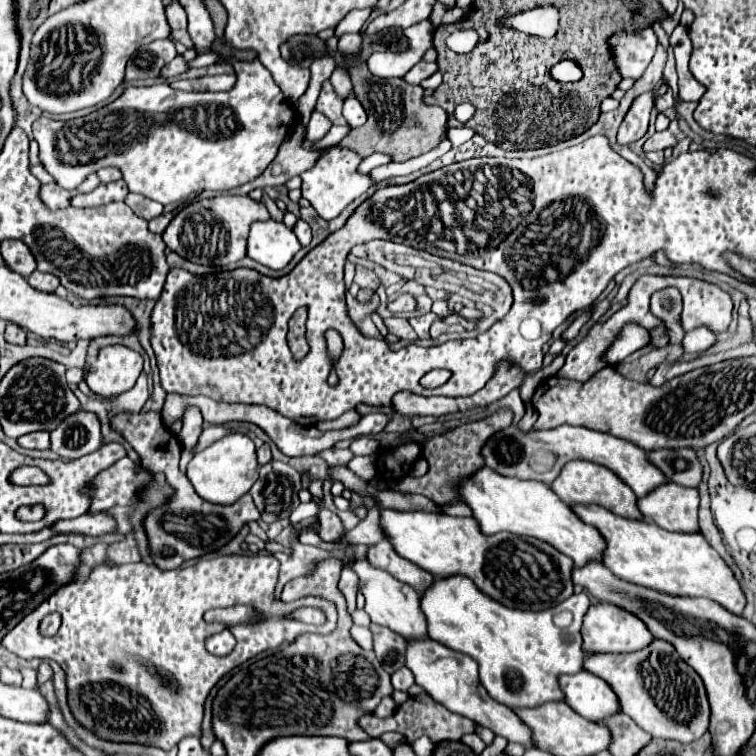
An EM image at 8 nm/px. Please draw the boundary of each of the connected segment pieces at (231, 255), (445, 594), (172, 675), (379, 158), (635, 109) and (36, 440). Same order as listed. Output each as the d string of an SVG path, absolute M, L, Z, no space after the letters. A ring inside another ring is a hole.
M217 196L211 200L199 200L185 206L165 228L163 240L169 250L177 252L179 256L191 262L227 266L235 264L245 256L249 224L267 218L267 208L261 202L251 200L249 196Z
M453 576L449 580L435 580L433 588L425 592L421 598L421 610L429 622L429 636L457 652L471 656L481 670L481 684L487 692L507 704L511 708L535 708L545 702L561 702L565 694L559 686L559 676L563 674L577 674L583 670L583 650L581 650L581 622L591 606L587 594L573 594L569 600L559 604L557 608L549 608L543 612L527 612L527 610L513 610L507 608L493 598L485 596L477 586L465 576Z
M227 554L215 558L199 558L193 566L179 566L173 570L161 570L155 564L123 564L123 566L99 566L91 572L89 580L73 580L61 588L61 592L49 596L43 604L39 604L29 616L25 616L3 640L1 646L19 658L31 660L55 660L65 676L67 676L67 702L75 720L91 730L97 738L109 742L131 742L143 746L157 746L163 750L171 750L185 736L201 736L203 734L203 708L211 688L233 668L243 664L245 660L281 646L283 642L295 642L301 634L315 632L327 634L337 626L337 608L333 602L321 596L307 596L294 602L285 603L275 598L275 584L279 578L279 560L273 554ZM235 604L251 604L259 610L265 610L269 616L259 626L235 626L231 628L237 646L231 654L215 656L205 648L205 640L225 626L207 624L203 614L211 608L227 608ZM301 607L317 607L325 610L327 622L323 626L309 626L303 622L295 622L287 618L287 614ZM59 612L61 628L55 636L43 636L39 632L39 624L45 616Z
M373 153L371 156L363 159L358 167L360 173L369 173L371 170L378 166L388 164L392 161L390 156L383 153Z
M645 92L645 94L641 94L633 100L633 104L627 110L627 114L625 114L625 118L619 126L619 132L617 132L617 142L619 144L631 144L647 132L649 110L651 110L653 102L655 102L653 92Z
M31 432L25 434L17 440L23 448L37 448L37 450L45 450L49 448L49 432Z

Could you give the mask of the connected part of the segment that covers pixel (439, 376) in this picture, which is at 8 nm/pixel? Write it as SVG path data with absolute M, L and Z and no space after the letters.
M433 370L433 372L427 372L427 374L421 378L421 386L425 386L425 388L437 388L437 386L441 386L447 378L449 378L449 372L445 372L445 370Z

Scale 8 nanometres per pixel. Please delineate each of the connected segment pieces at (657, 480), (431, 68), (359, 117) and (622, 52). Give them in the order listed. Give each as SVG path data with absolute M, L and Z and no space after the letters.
M567 424L541 432L519 432L515 426L505 428L497 432L493 438L489 438L489 444L485 444L483 448L483 456L485 464L503 476L513 476L519 480L541 480L547 484L551 484L557 478L557 474L563 470L567 462L589 460L615 472L627 486L631 486L637 498L643 498L661 484L669 482L665 474L657 470L657 466L649 462L647 454L635 444L605 432L595 432L589 428L577 428Z
M421 60L421 64L415 64L415 66L405 74L405 80L407 80L409 84L419 84L421 80L429 78L429 76L435 74L435 72L437 72L437 64L435 64L435 62L423 62L423 60Z
M347 98L345 104L343 104L343 116L347 120L347 124L351 128L357 128L357 126L363 126L365 120L367 120L367 114L361 106L361 102L357 98Z
M639 28L639 30L617 30L609 38L609 54L621 76L629 76L637 80L641 72L647 68L649 60L653 58L657 40L653 28Z

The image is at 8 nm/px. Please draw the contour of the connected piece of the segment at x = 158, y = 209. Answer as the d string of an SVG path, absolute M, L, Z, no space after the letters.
M127 194L125 204L127 204L137 216L141 216L141 218L145 218L145 220L151 220L151 218L155 218L155 216L159 216L159 214L163 212L163 206L161 206L159 202L153 202L153 200L149 200L149 198L141 196L141 194Z

